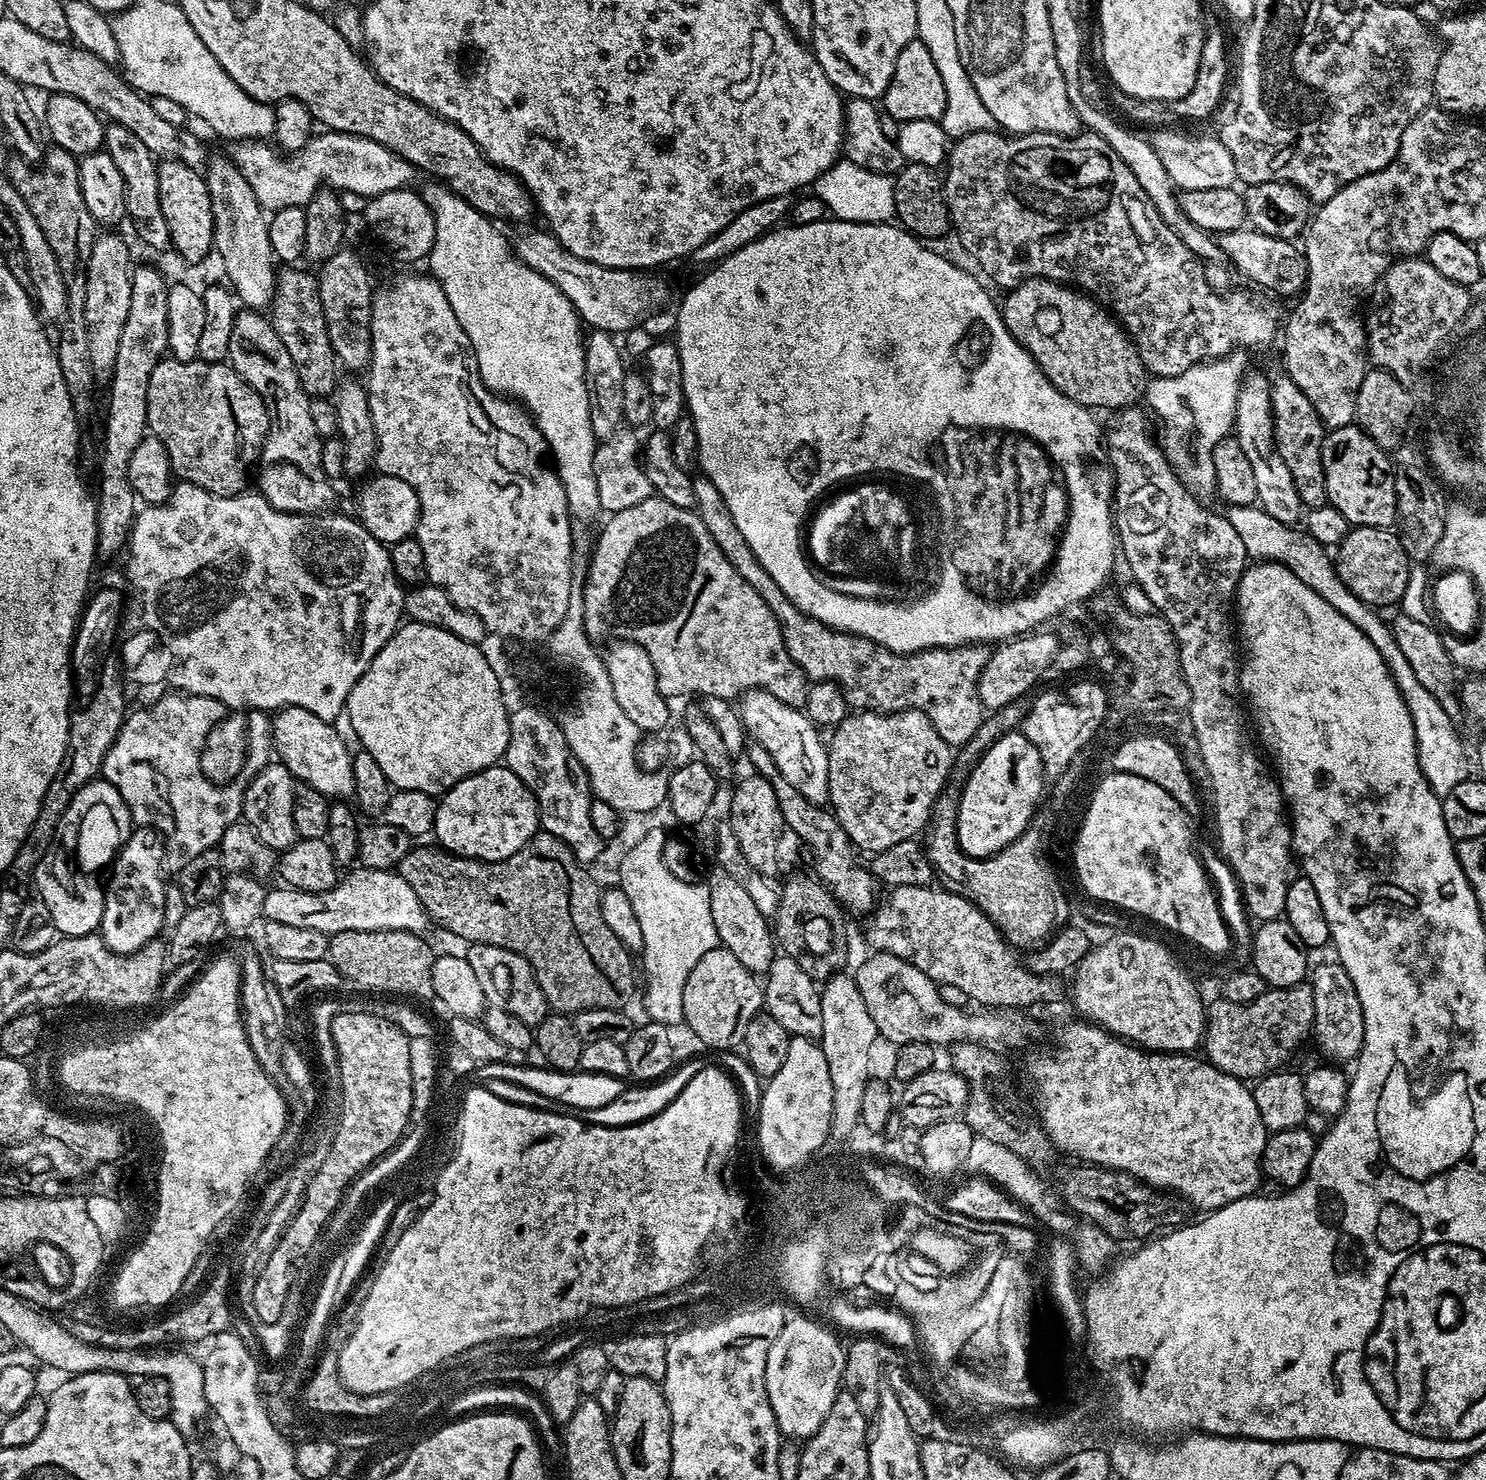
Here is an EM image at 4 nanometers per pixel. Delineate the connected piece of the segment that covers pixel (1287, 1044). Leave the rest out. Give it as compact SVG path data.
M1308 982L1293 988L1268 988L1249 1004L1217 998L1206 1008L1202 1052L1218 1070L1255 1082L1287 1065L1284 1063L1303 1046L1304 1039L1313 1035L1314 1022L1314 994Z

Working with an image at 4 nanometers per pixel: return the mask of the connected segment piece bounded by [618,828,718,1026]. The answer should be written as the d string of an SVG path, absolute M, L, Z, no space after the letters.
M652 828L628 853L624 856L624 861L620 864L620 880L618 886L626 894L626 898L630 898L630 906L634 906L634 915L638 918L638 923L642 926L642 942L644 943L644 951L642 959L644 959L644 976L642 972L642 992L644 988L644 1008L648 1011L647 1019L653 1024L667 1024L669 1026L678 1026L684 1024L684 1015L682 1014L682 990L686 987L686 978L690 978L690 970L694 970L694 966L698 966L702 954L710 954L712 948L717 947L716 931L714 930L714 918L710 914L710 890L707 883L691 884L691 879L674 874L670 870L670 866L664 861L664 845L666 843L666 835L660 828Z

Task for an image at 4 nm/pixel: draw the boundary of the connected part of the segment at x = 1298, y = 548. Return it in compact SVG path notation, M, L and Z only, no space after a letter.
M1227 505L1226 515L1230 526L1234 526L1238 538L1242 538L1242 546L1246 546L1249 557L1256 562L1271 562L1274 564L1284 564L1290 569L1318 598L1326 598L1338 614L1342 614L1374 646L1374 650L1388 663L1388 673L1394 678L1402 698L1406 702L1406 710L1410 710L1410 718L1414 722L1414 738L1416 739L1416 753L1418 754L1418 764L1430 790L1434 794L1443 798L1458 786L1458 782L1469 779L1468 772L1468 752L1464 749L1464 744L1460 741L1460 736L1456 733L1457 721L1446 714L1439 706L1437 698L1430 694L1426 687L1414 676L1413 667L1409 665L1406 658L1398 648L1397 642L1392 634L1389 623L1380 618L1381 613L1370 604L1364 604L1358 597L1348 589L1342 582L1342 578L1336 572L1336 566L1329 549L1322 547L1310 534L1296 526L1289 526L1278 522L1276 518L1270 518L1263 508L1259 506L1234 506Z

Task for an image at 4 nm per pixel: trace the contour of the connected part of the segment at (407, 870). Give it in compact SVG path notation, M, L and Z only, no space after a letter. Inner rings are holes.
M537 834L522 850L518 850L516 856L511 856L508 860L468 860L465 856L454 856L450 852L444 851L439 846L431 846L432 848L413 847L412 851L406 854L406 858L400 863L398 869L400 877L406 882L410 882L410 890L414 890L414 894L418 898L418 902L428 911L429 917L433 921L436 920L448 932L453 932L458 939L464 940L468 944L489 944L490 946L502 946L506 950L514 950L514 954L522 954L522 958L526 958L526 962L530 962L530 966L536 975L538 986L542 990L542 994L546 994L549 1009L555 1010L560 1014L575 1014L582 1010L594 1010L595 1008L619 1008L625 1007L624 1003L632 996L632 991L637 991L638 976L632 973L632 960L628 949L622 946L622 942L618 942L618 938L614 938L614 933L610 931L610 926L606 926L606 922L602 922L602 910L600 909L600 893L601 885L596 885L596 880L591 876L589 869L576 859L574 853L569 850L560 840L547 834Z

